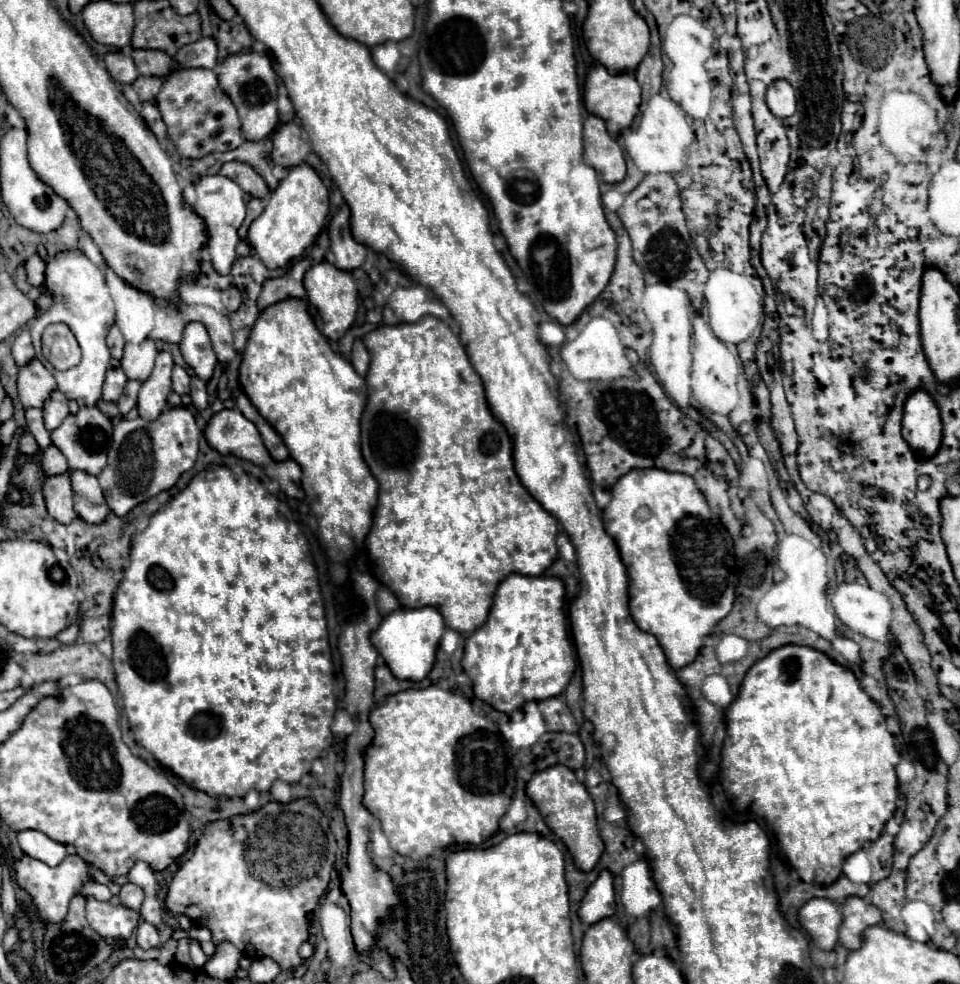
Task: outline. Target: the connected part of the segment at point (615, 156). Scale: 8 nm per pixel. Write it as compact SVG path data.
M589 116L583 124L585 162L595 168L601 182L621 182L627 174L621 146L607 134L605 122L599 116Z

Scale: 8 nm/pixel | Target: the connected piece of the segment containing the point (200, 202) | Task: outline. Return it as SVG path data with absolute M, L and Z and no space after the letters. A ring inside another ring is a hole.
M219 174L203 176L195 188L197 188L197 202L193 210L205 220L205 232L207 232L207 244L203 250L211 256L211 264L215 272L221 272L221 276L225 276L225 272L229 272L229 268L235 262L235 246L239 242L237 228L245 220L243 190L231 178L225 178Z

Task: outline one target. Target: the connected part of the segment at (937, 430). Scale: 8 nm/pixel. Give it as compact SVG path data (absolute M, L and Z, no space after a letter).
M919 390L903 406L903 438L919 458L929 458L941 448L941 418L933 398Z

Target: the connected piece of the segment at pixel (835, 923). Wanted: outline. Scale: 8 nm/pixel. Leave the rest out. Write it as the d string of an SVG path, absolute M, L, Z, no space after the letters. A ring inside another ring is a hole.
M813 898L799 910L803 930L821 950L833 950L837 944L837 930L841 924L839 908L827 898Z

